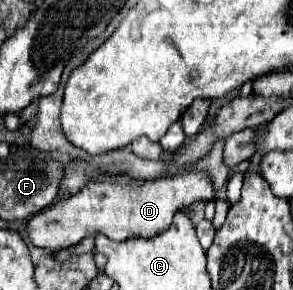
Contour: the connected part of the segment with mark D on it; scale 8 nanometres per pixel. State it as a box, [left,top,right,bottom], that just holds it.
[27,172,215,252]

